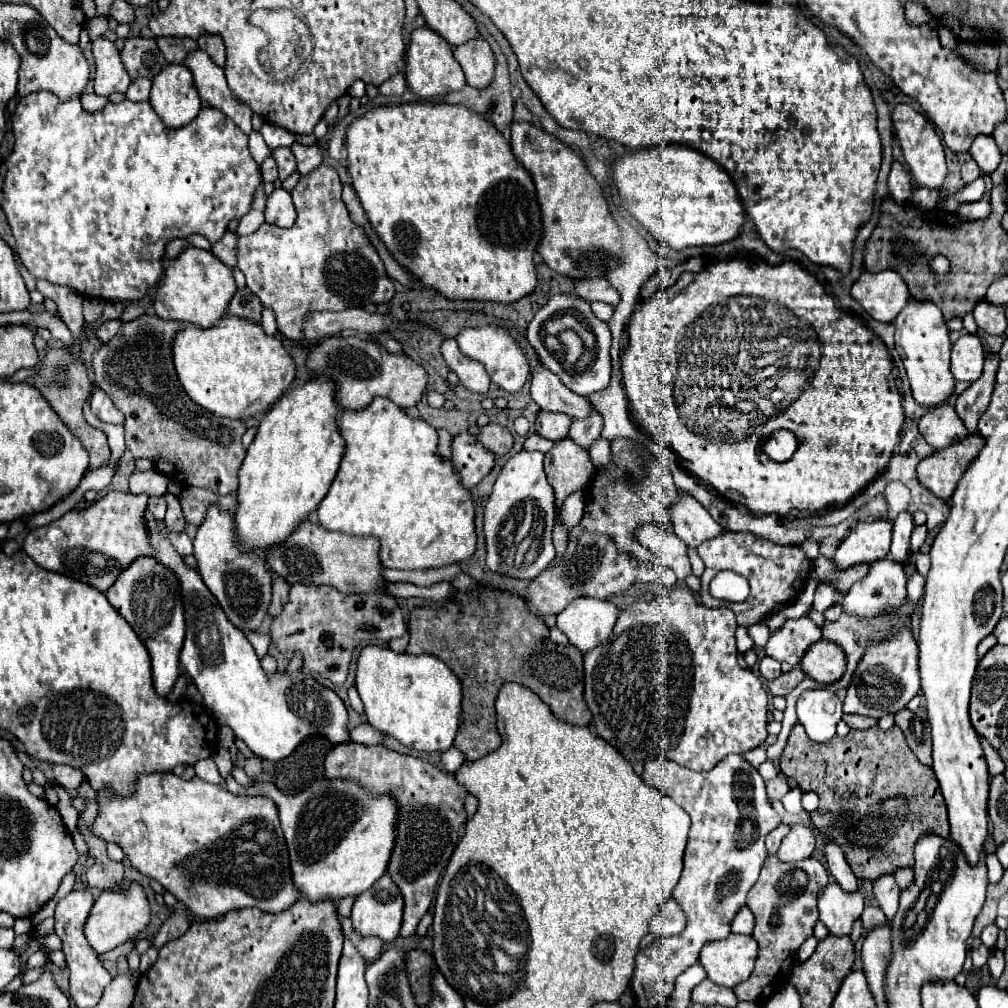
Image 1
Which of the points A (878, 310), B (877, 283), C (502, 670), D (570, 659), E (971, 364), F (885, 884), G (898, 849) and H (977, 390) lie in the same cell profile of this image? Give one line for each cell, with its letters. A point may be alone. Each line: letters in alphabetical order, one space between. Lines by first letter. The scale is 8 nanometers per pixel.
A B
C D
E
F
G
H

